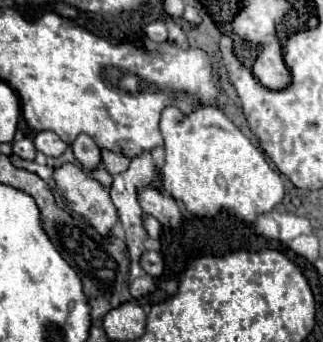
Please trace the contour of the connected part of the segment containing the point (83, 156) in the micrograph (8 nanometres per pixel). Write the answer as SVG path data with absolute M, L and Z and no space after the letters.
M79 134L71 146L85 172L89 172L101 164L101 150L87 134Z

